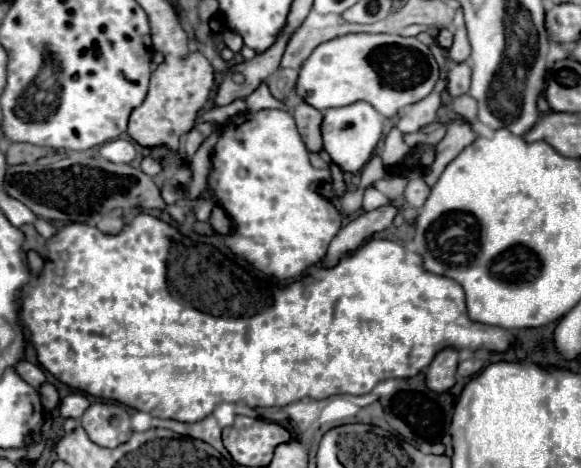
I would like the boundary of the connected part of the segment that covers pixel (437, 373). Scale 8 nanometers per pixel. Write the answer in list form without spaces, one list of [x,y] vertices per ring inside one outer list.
[[[445,348],[437,352],[427,370],[427,386],[433,392],[445,392],[455,384],[455,370],[459,362],[459,352],[455,348]]]

